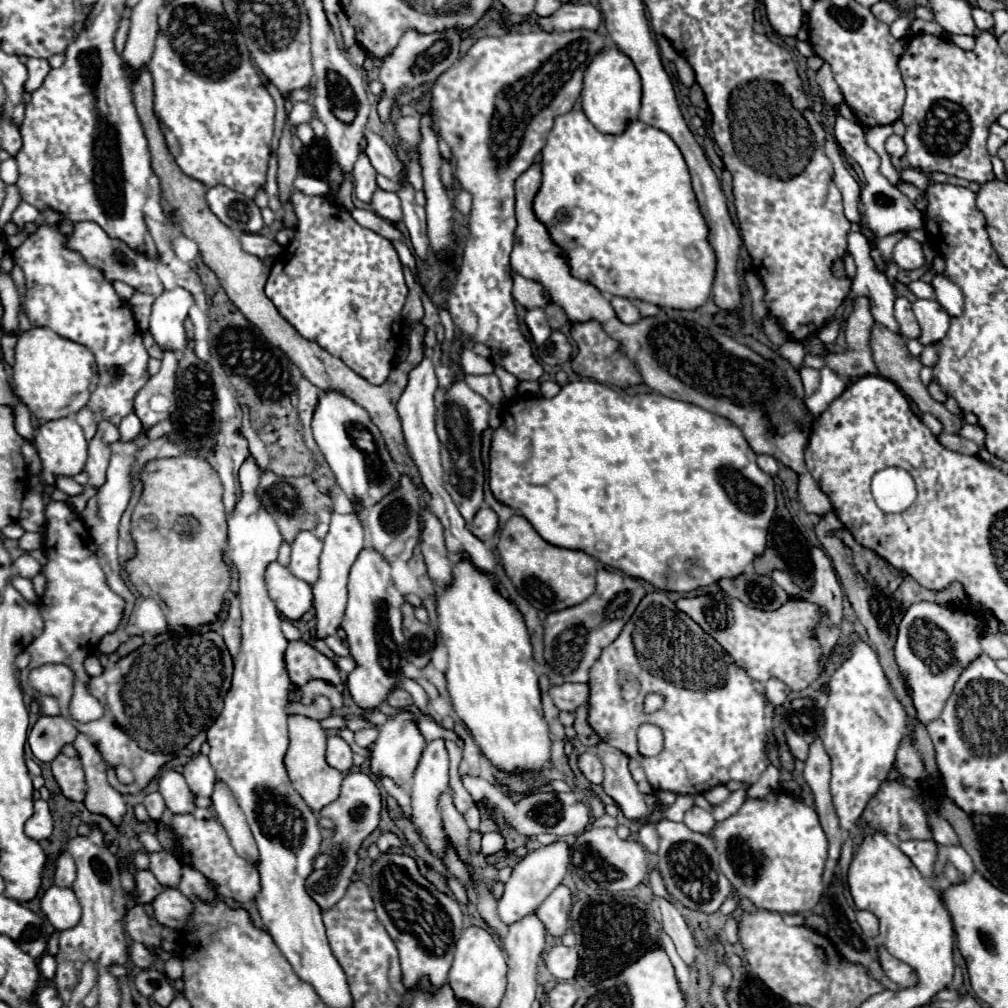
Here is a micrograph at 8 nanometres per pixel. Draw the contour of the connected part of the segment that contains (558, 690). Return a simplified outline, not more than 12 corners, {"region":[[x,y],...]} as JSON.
{"region":[[588,684],[552,686],[558,710],[576,712],[588,702]]}

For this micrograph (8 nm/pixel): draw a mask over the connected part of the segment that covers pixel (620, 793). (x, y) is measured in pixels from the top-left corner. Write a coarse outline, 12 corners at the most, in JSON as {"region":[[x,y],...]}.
{"region":[[606,742],[602,788],[626,818],[642,820],[646,804],[628,770],[630,758]]}

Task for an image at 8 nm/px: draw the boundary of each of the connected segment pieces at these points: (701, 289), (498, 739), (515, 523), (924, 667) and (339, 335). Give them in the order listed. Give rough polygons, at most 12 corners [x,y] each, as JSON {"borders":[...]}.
{"borders":[[[554,120],[534,212],[578,280],[696,310],[716,256],[674,140]],[[468,554],[436,594],[452,706],[502,770],[550,766],[522,612]],[[520,514],[502,528],[504,570],[536,610],[594,592],[596,560],[548,544]],[[934,602],[906,610],[896,662],[920,722],[940,716],[982,652],[982,620]],[[294,190],[266,296],[370,384],[408,296],[394,244]]]}

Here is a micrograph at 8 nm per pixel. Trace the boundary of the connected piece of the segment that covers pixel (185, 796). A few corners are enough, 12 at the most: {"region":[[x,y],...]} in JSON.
{"region":[[166,770],[160,794],[176,814],[192,812],[194,794],[184,776]]}

